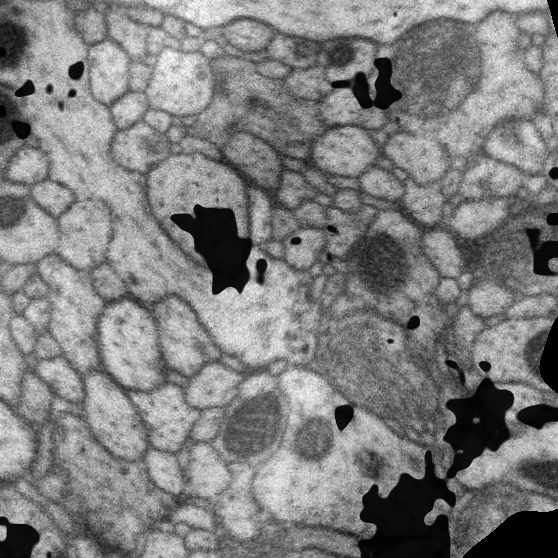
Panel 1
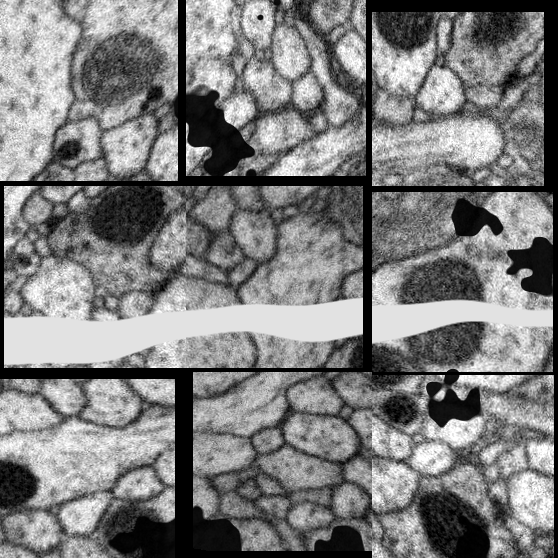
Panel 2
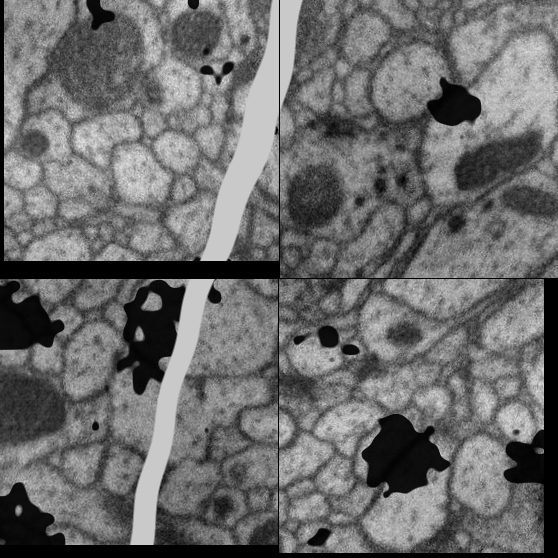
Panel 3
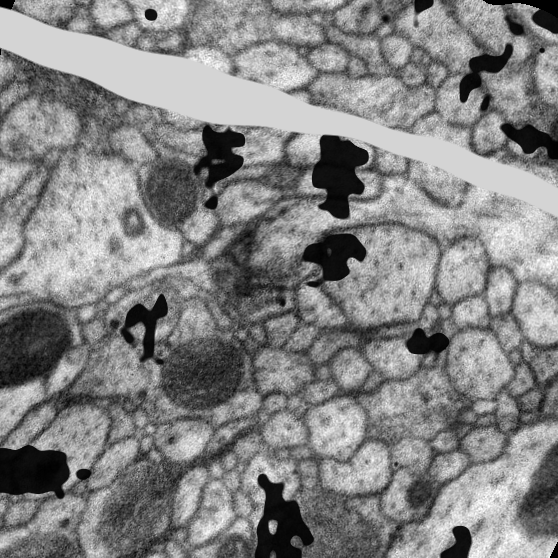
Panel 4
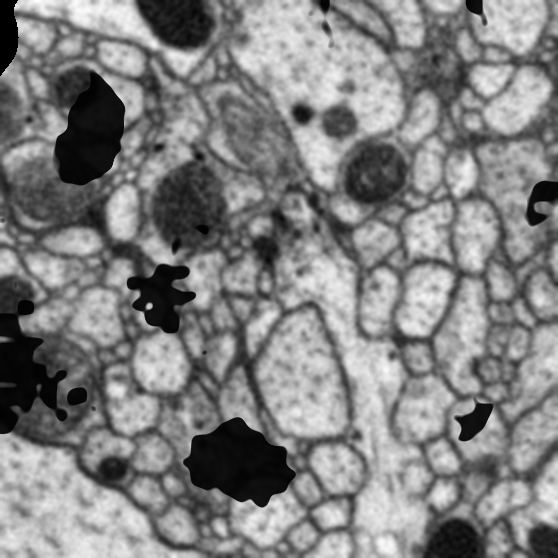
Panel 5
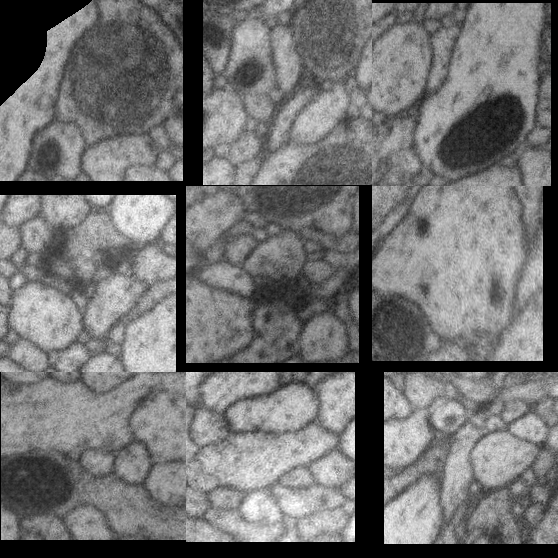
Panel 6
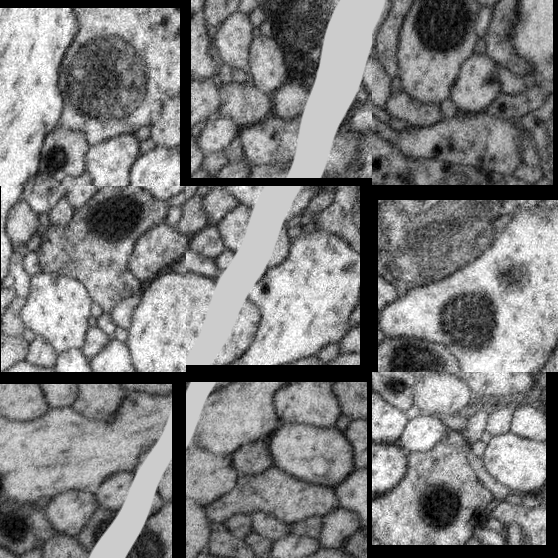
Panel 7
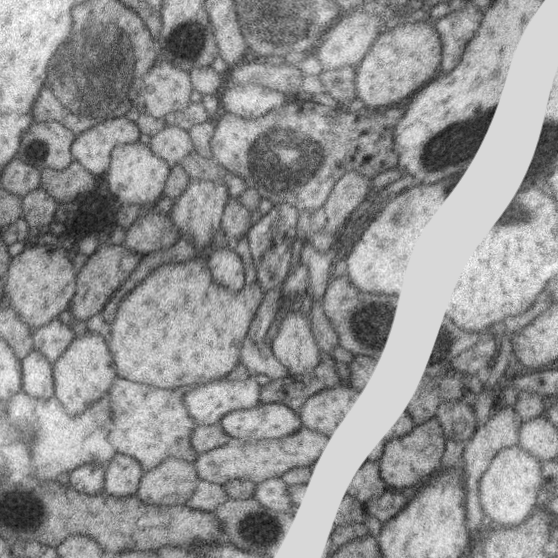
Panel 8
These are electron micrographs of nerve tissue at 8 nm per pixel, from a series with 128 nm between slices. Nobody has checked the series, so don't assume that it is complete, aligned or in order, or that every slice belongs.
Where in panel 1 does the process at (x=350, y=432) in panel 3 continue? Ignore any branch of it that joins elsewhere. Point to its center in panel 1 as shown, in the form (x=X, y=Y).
(x=166, y=416)

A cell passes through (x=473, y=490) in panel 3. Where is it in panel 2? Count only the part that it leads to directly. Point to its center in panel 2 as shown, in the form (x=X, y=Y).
(x=544, y=505)

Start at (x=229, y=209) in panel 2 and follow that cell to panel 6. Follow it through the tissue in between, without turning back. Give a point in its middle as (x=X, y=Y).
(x=152, y=264)

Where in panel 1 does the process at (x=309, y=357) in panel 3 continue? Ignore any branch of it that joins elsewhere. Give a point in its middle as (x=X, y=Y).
(x=213, y=388)

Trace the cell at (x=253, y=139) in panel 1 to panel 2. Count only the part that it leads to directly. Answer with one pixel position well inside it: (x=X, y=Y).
(x=182, y=233)

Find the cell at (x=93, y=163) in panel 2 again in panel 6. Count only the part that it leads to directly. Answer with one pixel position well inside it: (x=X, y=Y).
(x=63, y=212)

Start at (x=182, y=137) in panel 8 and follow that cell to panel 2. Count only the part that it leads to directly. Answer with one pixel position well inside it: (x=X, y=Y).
(x=235, y=111)

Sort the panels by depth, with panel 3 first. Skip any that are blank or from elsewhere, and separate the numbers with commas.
3, 8, 6, 4, 5, 1, 7, 2

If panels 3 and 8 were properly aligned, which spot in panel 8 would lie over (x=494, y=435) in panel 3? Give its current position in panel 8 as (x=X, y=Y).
(x=519, y=451)

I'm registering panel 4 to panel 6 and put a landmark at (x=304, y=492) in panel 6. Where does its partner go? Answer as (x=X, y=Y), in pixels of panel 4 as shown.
(x=358, y=56)

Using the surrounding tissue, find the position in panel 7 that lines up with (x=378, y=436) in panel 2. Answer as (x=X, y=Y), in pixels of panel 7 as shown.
(x=377, y=418)

